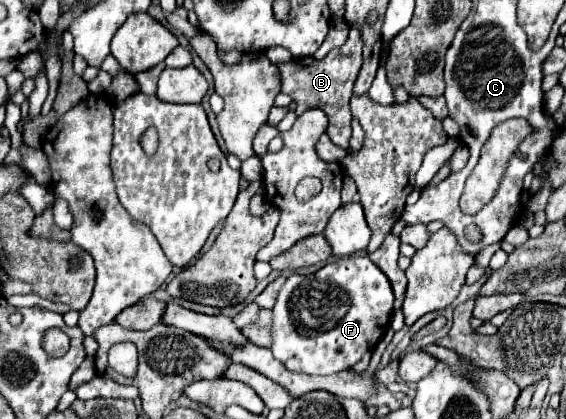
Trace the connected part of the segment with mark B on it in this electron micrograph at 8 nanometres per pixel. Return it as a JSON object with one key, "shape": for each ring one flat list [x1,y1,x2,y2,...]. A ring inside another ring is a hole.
{"shape":[[350,26,350,36,346,44,336,50,330,50,322,60,294,58,286,64,278,64,280,78,282,78,282,92,296,102,298,106,296,112,302,114,304,110,320,108,328,116,326,134,340,148,348,148,348,140,352,134,352,126,350,126,352,114,350,114,348,100,352,96,352,86,360,72,360,66,362,66,362,34,358,26]]}

